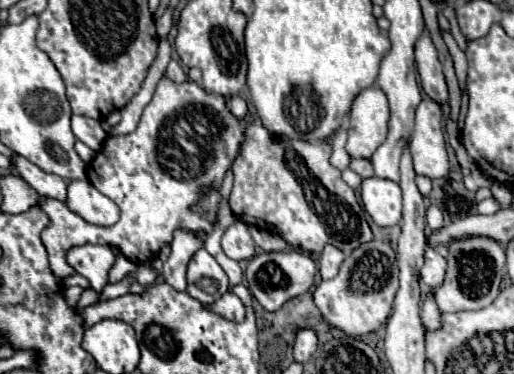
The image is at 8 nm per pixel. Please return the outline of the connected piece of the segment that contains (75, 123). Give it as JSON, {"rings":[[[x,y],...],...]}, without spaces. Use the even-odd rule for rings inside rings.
{"rings":[[[74,115],[72,117],[72,131],[74,131],[76,139],[86,143],[96,153],[102,149],[102,143],[108,137],[106,131],[102,129],[100,121],[88,119],[88,117],[82,117],[82,115]]]}

